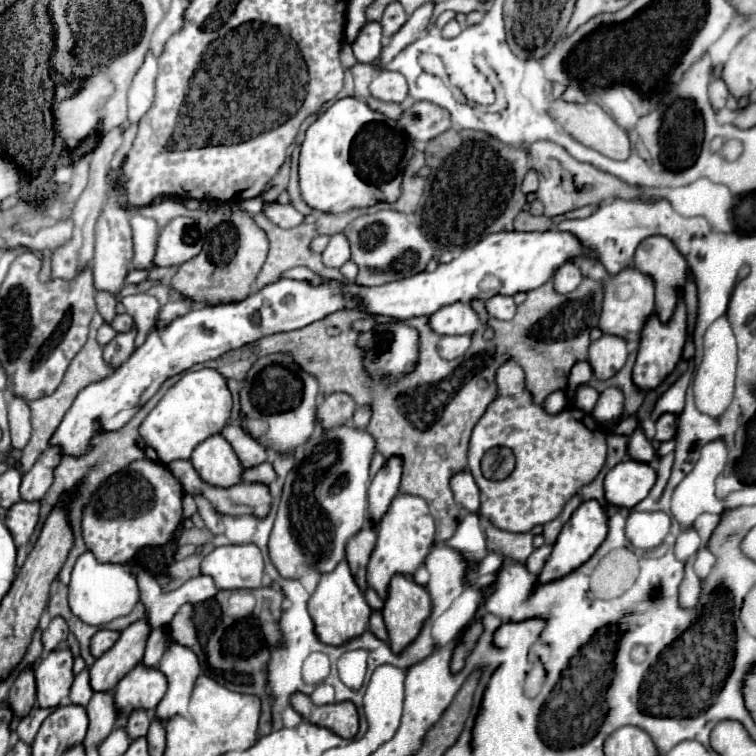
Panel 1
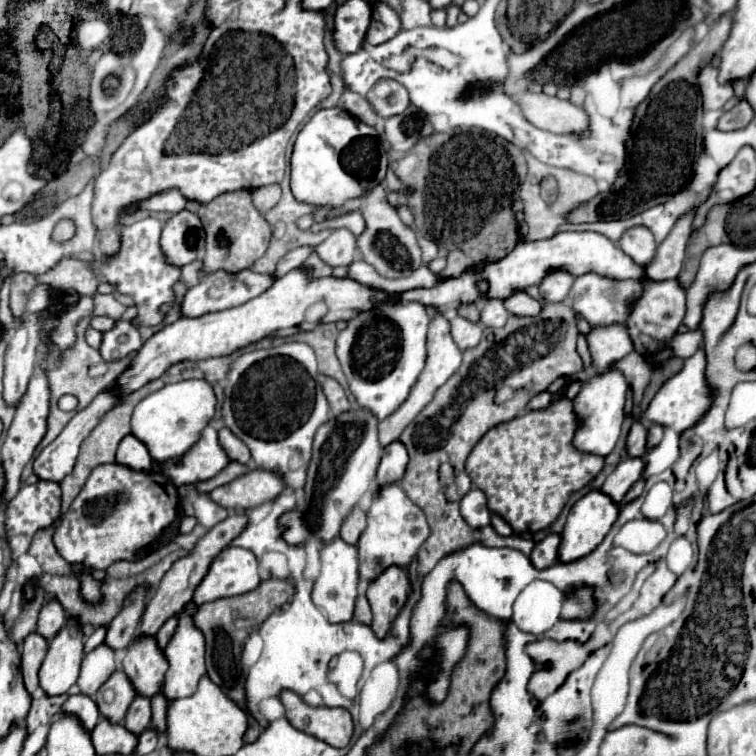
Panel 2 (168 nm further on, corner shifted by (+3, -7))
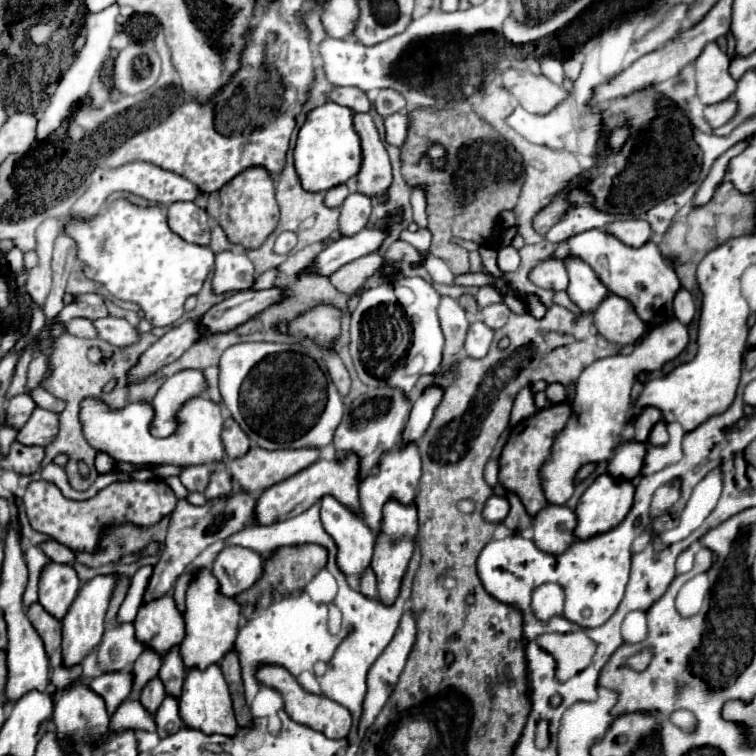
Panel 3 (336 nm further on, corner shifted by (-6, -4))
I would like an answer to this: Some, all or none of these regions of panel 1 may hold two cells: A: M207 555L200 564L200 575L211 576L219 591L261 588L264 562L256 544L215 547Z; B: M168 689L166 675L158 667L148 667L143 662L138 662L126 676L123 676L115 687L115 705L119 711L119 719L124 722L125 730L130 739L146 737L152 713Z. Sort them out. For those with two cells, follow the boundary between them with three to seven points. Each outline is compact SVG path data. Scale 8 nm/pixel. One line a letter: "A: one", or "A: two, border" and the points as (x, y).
A: one
B: two, border (151, 713), (144, 707), (137, 707), (122, 720)

